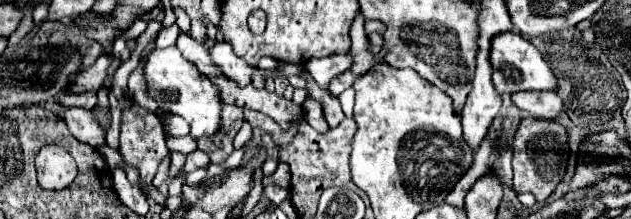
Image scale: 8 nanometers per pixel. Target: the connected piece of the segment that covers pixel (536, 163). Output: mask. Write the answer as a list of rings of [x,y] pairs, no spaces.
[[[523,117],[513,137],[513,185],[517,193],[533,193],[537,203],[543,203],[559,185],[567,169],[569,131],[557,121]]]

